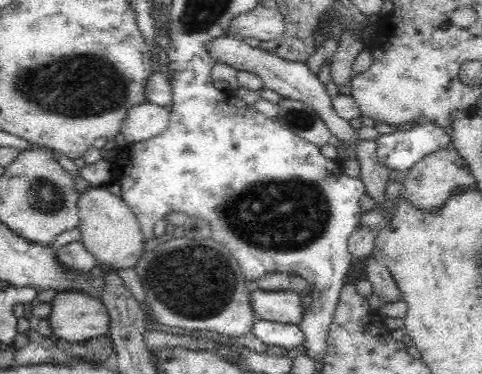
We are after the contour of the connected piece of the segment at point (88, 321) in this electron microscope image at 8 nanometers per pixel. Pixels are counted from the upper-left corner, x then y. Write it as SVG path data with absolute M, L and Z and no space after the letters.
M59 292L52 299L51 314L46 318L55 339L84 342L89 339L107 335L109 315L101 300L81 292Z

